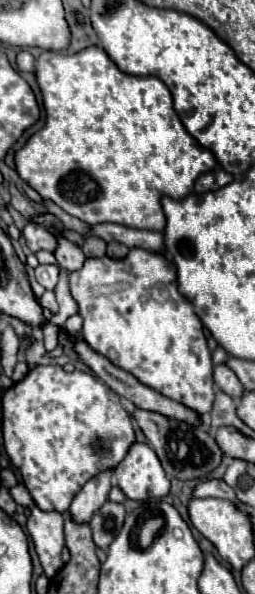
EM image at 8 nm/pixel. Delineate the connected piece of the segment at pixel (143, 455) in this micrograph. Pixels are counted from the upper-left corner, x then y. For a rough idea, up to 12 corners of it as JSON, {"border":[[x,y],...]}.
{"border":[[133,443],[113,471],[135,501],[169,493],[169,479],[147,443]]}

